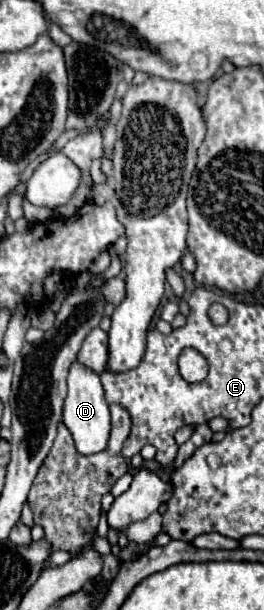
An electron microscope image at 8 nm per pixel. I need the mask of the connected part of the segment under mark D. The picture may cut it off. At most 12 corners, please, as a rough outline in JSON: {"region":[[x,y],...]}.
{"region":[[75,362],[63,422],[83,456],[111,432],[101,378]]}

